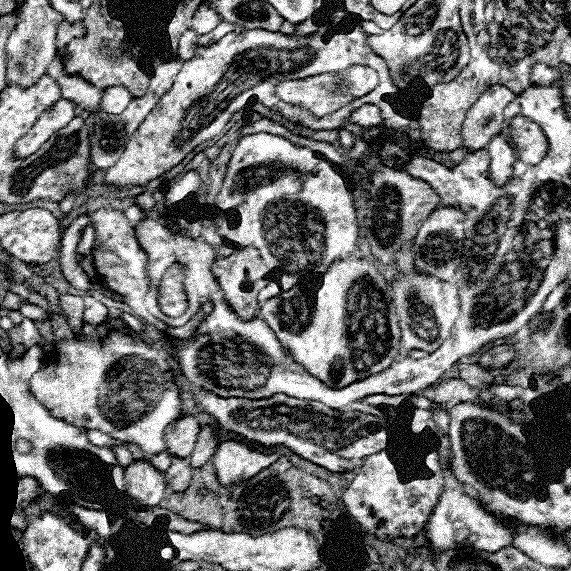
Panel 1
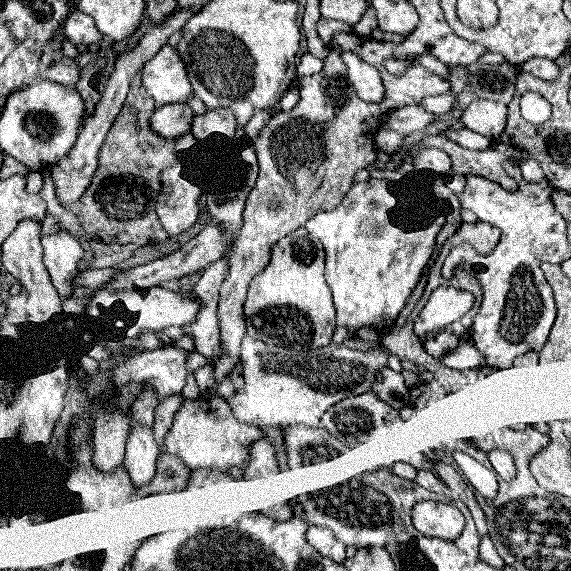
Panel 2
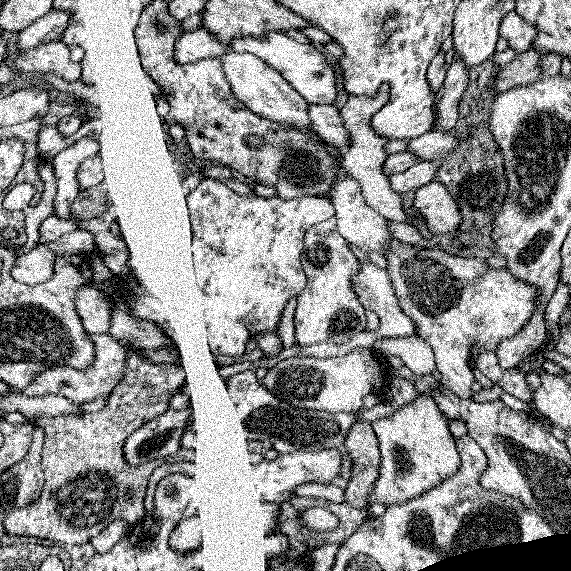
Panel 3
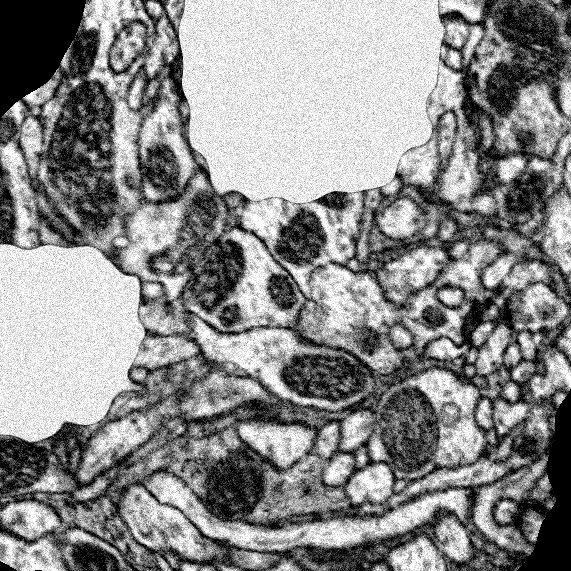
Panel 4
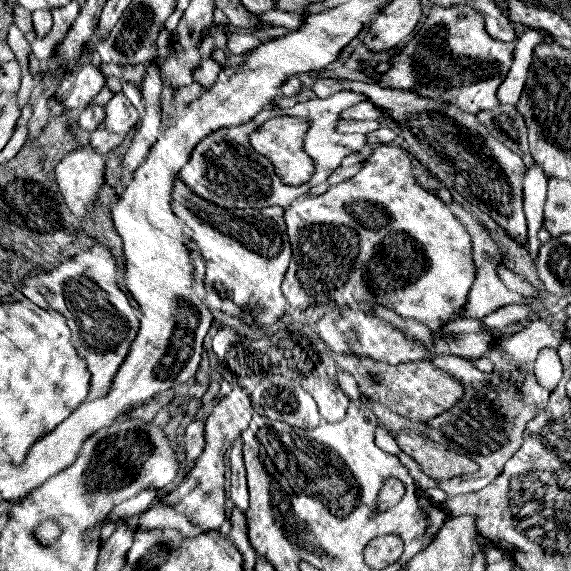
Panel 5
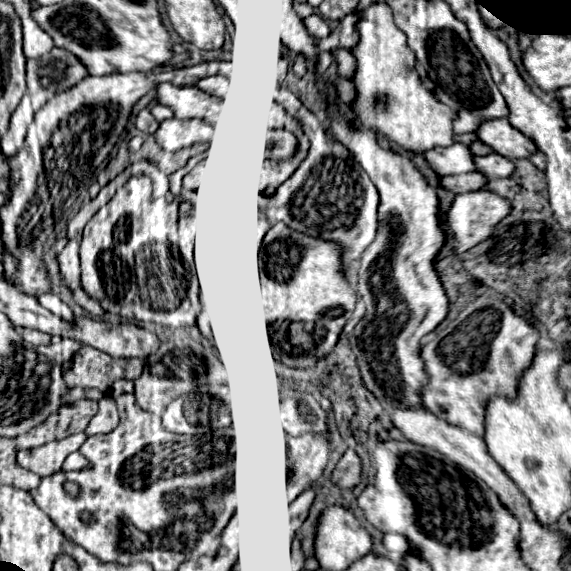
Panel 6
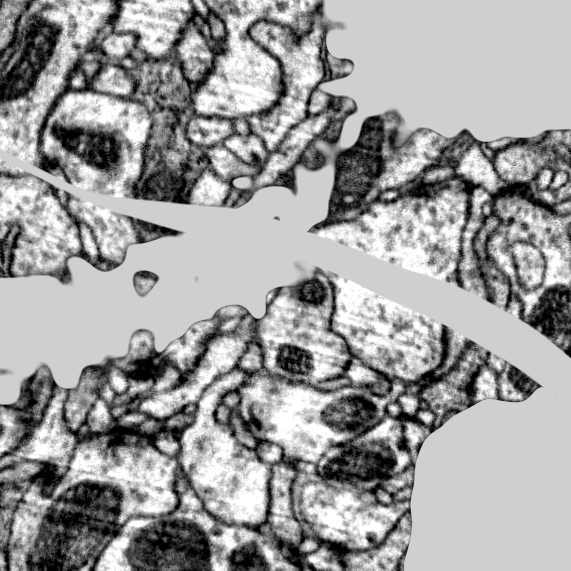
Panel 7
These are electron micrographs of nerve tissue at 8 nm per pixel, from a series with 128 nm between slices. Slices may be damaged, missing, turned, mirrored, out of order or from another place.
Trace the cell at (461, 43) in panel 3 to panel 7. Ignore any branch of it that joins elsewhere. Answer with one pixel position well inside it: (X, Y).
(155, 14)

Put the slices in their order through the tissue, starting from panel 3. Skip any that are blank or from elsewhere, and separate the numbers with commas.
3, 7, 2, 4, 1, 6, 5

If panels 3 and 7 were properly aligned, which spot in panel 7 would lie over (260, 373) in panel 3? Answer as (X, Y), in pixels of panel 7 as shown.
(393, 407)

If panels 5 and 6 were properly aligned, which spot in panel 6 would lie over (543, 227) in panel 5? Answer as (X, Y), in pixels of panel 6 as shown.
(4, 197)

